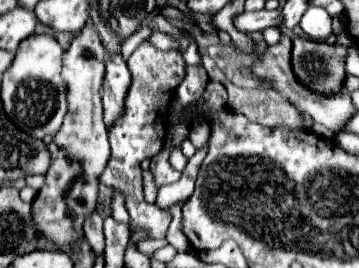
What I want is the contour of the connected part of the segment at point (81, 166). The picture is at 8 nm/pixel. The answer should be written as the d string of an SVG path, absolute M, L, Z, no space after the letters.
M88 22L82 32L74 36L70 48L64 54L62 76L68 86L68 114L62 128L48 146L52 154L52 164L46 172L46 182L38 190L38 196L32 204L32 216L38 232L58 246L72 244L74 240L84 236L82 224L96 210L98 174L102 172L102 168L106 168L106 162L110 158L108 130L102 120L100 98L104 62L106 50L102 48L98 32Z

